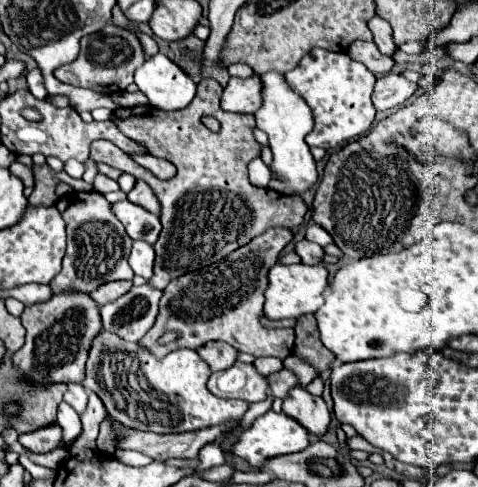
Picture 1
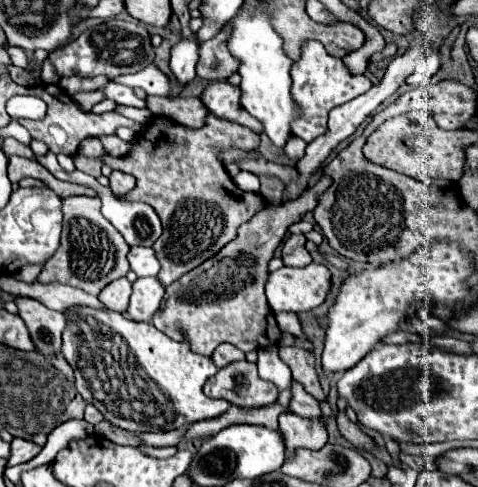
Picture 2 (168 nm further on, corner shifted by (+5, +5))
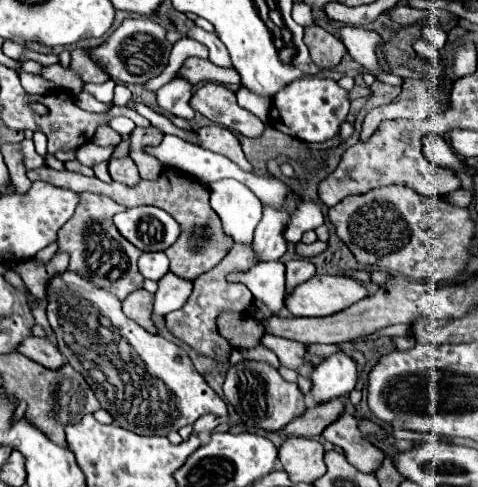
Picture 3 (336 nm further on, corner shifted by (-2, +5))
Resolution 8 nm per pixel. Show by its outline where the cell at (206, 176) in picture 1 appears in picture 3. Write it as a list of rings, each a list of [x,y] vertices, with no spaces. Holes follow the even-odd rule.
[[[48,167],[28,171],[26,175],[28,175],[30,181],[46,181],[46,183],[52,183],[56,187],[72,189],[76,193],[82,193],[82,191],[100,193],[100,195],[106,195],[106,197],[114,199],[116,203],[120,203],[124,207],[156,205],[156,207],[164,209],[166,213],[170,213],[180,223],[180,229],[182,229],[178,241],[174,245],[170,245],[164,253],[170,259],[170,271],[174,275],[186,279],[186,281],[194,281],[202,273],[214,269],[214,265],[220,263],[222,257],[234,245],[232,237],[228,237],[224,233],[220,217],[216,217],[214,209],[210,207],[210,189],[204,183],[190,177],[188,173],[182,173],[174,167],[166,167],[156,181],[140,181],[136,187],[126,187],[126,185],[120,185],[115,181],[104,183],[96,177],[94,177],[94,185],[92,185],[90,177],[84,177],[80,173],[70,173],[70,171],[54,171],[54,169],[48,169]]]

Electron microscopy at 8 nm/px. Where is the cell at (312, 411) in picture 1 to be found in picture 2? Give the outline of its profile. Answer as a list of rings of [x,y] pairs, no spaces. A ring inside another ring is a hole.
[[[283,413],[279,417],[279,431],[283,433],[285,451],[289,457],[297,449],[319,451],[327,443],[325,425],[319,419],[303,419],[295,413]]]

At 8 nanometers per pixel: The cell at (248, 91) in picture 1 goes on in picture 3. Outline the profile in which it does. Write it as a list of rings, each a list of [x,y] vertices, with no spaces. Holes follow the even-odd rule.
[[[206,83],[198,87],[190,99],[190,105],[210,121],[236,129],[246,137],[260,137],[264,131],[264,123],[248,109],[242,109],[236,103],[234,91],[220,83]]]

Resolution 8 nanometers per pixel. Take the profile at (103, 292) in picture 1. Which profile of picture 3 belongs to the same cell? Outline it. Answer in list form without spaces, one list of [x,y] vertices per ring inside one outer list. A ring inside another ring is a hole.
[[[136,289],[132,291],[124,301],[122,301],[122,311],[136,323],[140,323],[140,327],[156,333],[150,315],[152,315],[152,293],[148,293],[146,289]]]

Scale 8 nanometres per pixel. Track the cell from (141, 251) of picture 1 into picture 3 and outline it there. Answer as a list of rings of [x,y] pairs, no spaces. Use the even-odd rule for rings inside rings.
[[[162,251],[142,253],[138,259],[138,267],[146,279],[158,281],[160,277],[164,277],[168,273],[168,257]]]

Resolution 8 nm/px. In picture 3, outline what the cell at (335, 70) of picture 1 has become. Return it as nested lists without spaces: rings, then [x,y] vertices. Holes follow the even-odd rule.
[[[302,77],[292,81],[284,93],[276,95],[270,109],[270,125],[288,133],[300,141],[324,143],[338,133],[340,123],[346,119],[350,109],[350,93],[338,85],[334,79],[322,77]]]

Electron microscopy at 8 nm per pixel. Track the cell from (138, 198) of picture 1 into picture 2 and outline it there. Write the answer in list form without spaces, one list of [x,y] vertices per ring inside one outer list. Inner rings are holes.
[[[113,171],[109,175],[109,181],[111,181],[113,193],[117,193],[117,195],[125,195],[125,193],[129,193],[135,187],[135,177],[127,175],[123,171]]]

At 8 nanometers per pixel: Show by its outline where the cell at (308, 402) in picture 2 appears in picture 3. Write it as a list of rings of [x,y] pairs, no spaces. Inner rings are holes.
[[[342,413],[334,423],[330,423],[322,431],[322,437],[340,447],[360,471],[376,471],[384,459],[382,451],[376,445],[362,439],[356,419],[348,413]]]

